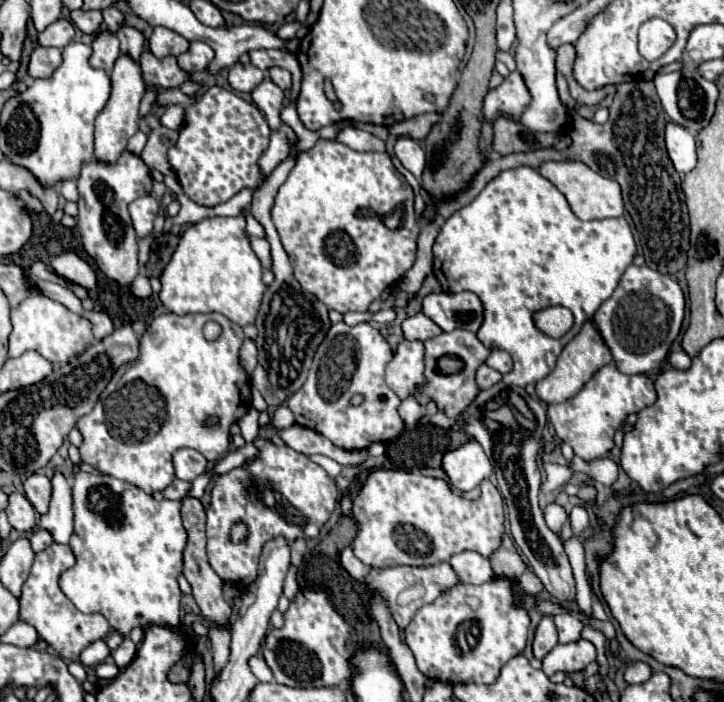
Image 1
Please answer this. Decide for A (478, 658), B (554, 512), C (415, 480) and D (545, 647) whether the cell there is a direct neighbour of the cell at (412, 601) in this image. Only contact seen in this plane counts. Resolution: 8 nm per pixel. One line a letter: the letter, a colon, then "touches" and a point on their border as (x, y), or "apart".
A: touches (429, 603)
B: apart
C: touches (408, 566)
D: apart

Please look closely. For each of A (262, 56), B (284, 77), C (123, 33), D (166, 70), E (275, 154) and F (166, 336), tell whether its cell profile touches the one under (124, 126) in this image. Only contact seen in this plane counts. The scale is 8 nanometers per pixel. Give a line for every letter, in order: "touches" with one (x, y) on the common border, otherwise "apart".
A: apart
B: apart
C: touches (130, 55)
D: touches (144, 87)
E: apart
F: apart

